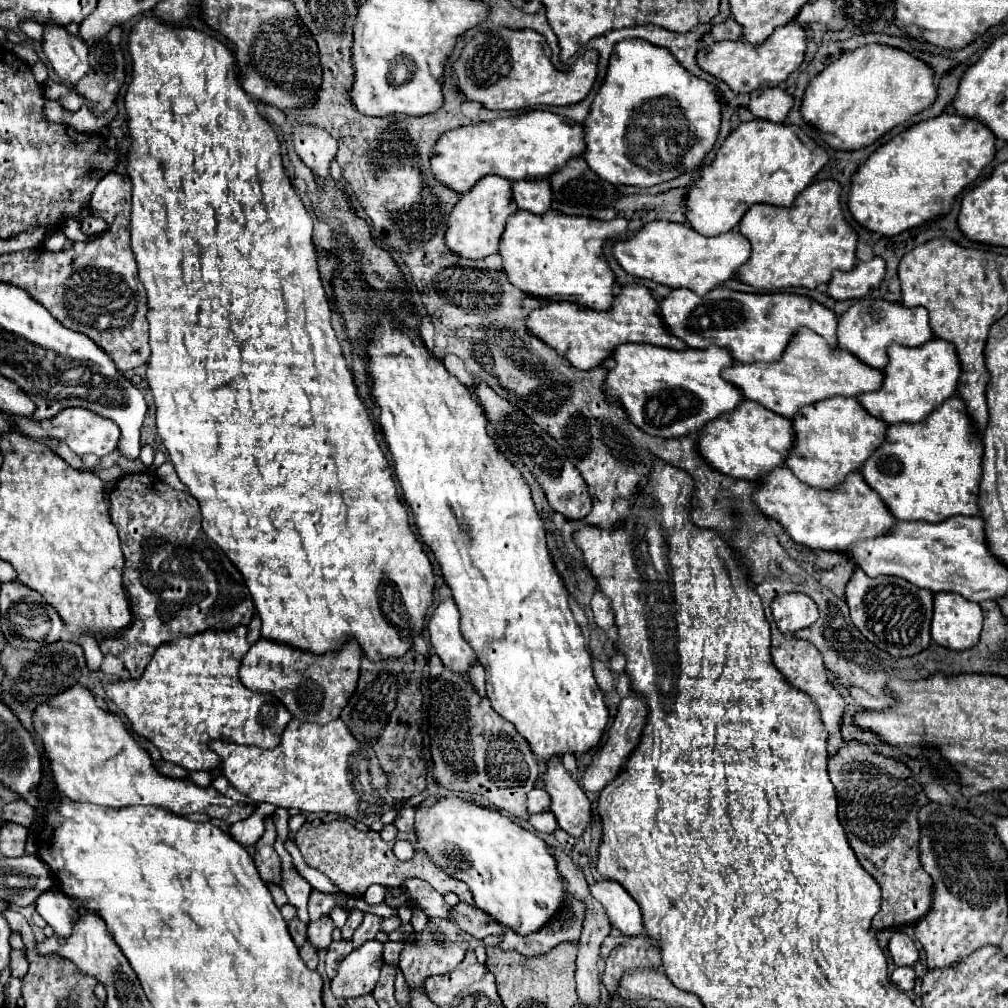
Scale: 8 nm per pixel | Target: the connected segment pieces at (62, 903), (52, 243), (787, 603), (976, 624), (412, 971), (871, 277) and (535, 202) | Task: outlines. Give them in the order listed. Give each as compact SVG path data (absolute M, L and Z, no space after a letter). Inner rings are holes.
M44 892L36 900L36 912L52 926L54 934L62 940L68 940L72 934L72 926L78 920L78 910L70 904L70 900L62 892Z
M56 229L55 231L50 231L49 234L46 235L42 247L44 250L58 252L63 249L66 240L67 238L62 230Z
M780 594L772 600L772 616L782 634L794 634L818 620L818 608L806 594Z
M952 592L934 594L932 642L950 650L976 646L982 630L982 610L976 602Z
M408 944L400 954L400 970L406 978L410 990L418 988L424 978L434 974L444 974L456 968L465 957L465 949L461 946L428 946Z
M882 258L858 262L850 272L836 272L828 282L828 296L834 300L854 300L876 290L886 272Z
M544 178L512 182L512 200L520 210L528 210L532 214L544 214L550 208L552 188Z

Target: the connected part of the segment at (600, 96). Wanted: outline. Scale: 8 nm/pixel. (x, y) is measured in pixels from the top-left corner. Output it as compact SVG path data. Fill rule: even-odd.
M624 40L614 46L604 84L590 106L588 118L582 122L586 134L584 160L610 184L654 186L700 166L716 142L720 120L720 98L706 80L688 74L676 58L660 46L644 40Z

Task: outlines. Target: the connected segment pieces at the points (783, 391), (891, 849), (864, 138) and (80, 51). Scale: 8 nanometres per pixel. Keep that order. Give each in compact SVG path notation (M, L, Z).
M796 330L796 338L788 344L788 350L784 350L784 358L780 358L780 362L738 362L732 368L724 368L724 380L736 384L746 400L754 400L784 418L792 418L798 408L824 398L858 396L880 390L882 372L868 368L848 350L828 346L828 342L812 330Z
M846 742L836 756L828 760L828 774L836 788L838 796L838 818L840 824L848 836L848 844L854 850L858 862L862 868L878 882L882 890L882 902L880 912L874 916L872 926L876 930L882 928L896 928L902 924L912 924L920 920L928 910L932 902L932 878L924 872L920 864L918 854L918 838L920 838L920 826L916 820L918 810L928 802L922 784L914 780L912 772L906 768L906 764L874 754L866 744L862 742Z
M870 44L854 52L844 52L838 60L834 60L818 76L814 76L804 92L800 112L808 124L812 124L822 134L830 136L828 140L830 148L852 152L874 144L894 126L904 124L914 114L926 110L934 100L936 100L936 86L934 86L934 72L930 70L930 66L898 48Z
M44 24L44 36L42 36L42 52L48 58L52 70L64 84L76 84L86 72L88 72L88 46L76 38L76 34L68 34L64 26L56 24Z

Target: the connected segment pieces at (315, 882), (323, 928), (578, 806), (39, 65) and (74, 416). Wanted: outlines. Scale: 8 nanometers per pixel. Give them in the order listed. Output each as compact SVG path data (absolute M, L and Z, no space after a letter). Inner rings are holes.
M287 839L285 848L292 856L293 864L298 868L298 872L308 880L308 884L310 884L314 890L320 890L320 892L324 892L324 894L336 896L336 906L338 906L338 908L344 908L346 912L352 910L352 908L348 908L346 902L344 902L344 900L346 900L346 894L344 894L324 872L320 872L320 870L316 870L316 868L312 868L306 864L294 841Z
M322 916L320 920L308 924L308 932L306 932L308 942L310 942L316 950L324 950L324 948L328 948L330 942L332 942L332 930L334 930L332 920L330 920L328 916Z
M552 758L546 770L546 792L552 796L552 814L558 826L574 838L580 838L592 822L592 806L578 782L572 780L568 770L558 758Z
M40 59L38 60L33 66L32 66L32 73L35 77L35 80L43 84L47 81L49 78L48 73L48 64L44 64L44 60Z
M66 408L56 418L42 420L42 422L36 422L36 420L24 418L24 416L16 416L16 418L10 416L10 414L4 414L4 416L10 420L10 424L14 428L22 430L24 434L28 434L28 436L32 436L36 440L58 438L58 440L66 442L70 446L70 450L74 454L78 454L78 456L90 452L90 454L96 454L98 458L102 458L102 456L110 454L112 450L116 450L116 444L118 444L118 438L120 438L120 430L112 420L108 420L108 418L100 416L100 414L92 414L86 408Z

